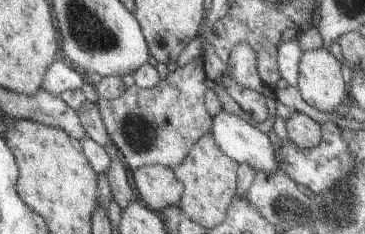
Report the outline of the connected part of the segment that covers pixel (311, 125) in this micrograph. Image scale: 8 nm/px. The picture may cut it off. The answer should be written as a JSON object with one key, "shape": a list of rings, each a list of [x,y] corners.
{"shape":[[[292,112],[286,119],[288,140],[301,150],[312,150],[321,143],[320,125],[301,112]]]}

